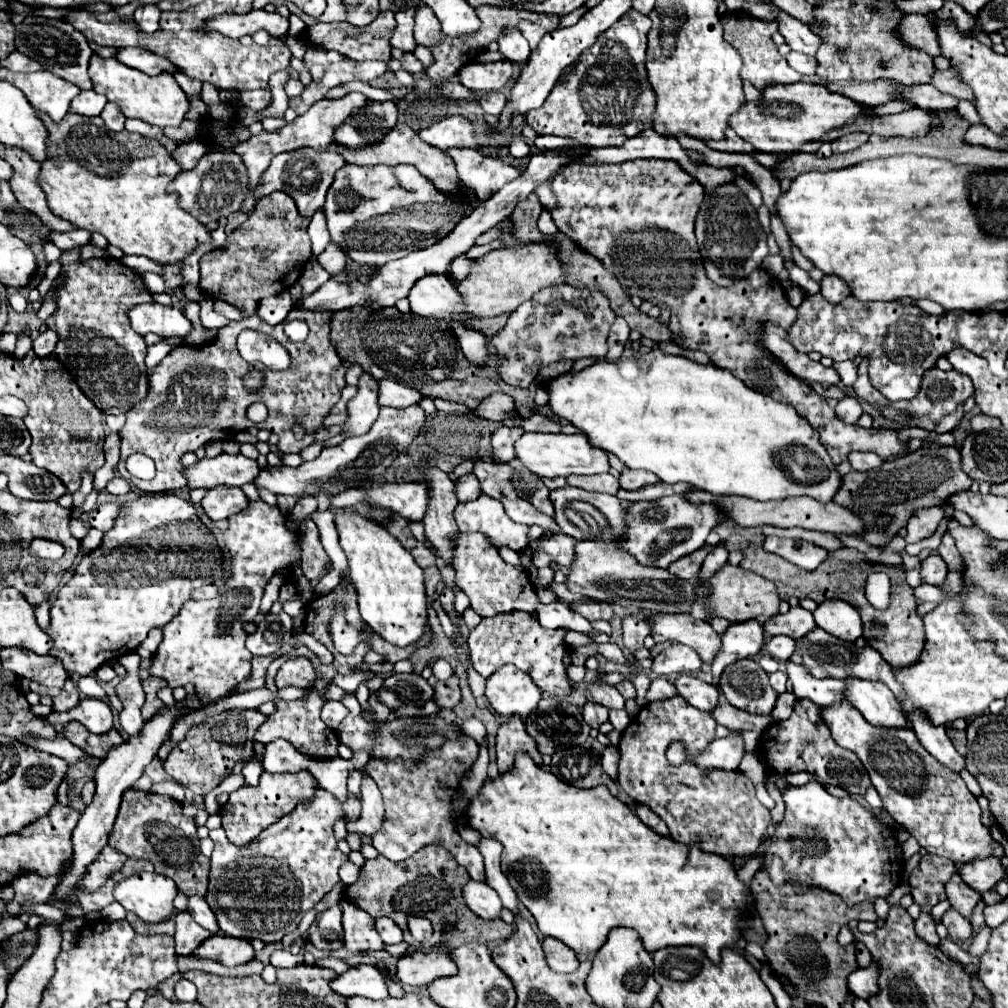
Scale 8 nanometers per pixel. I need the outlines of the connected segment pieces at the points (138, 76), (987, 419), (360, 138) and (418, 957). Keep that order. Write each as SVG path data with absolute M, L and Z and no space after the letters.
M92 54L88 72L94 84L94 92L104 94L108 96L110 102L118 104L120 112L126 118L138 118L160 128L180 126L180 122L184 120L184 114L188 110L188 98L182 92L182 88L176 84L172 74L162 72L158 76L148 76L144 72L136 72L134 68L128 68L118 60L104 60L98 54Z
M974 414L972 416L972 428L974 430L988 430L1000 428L1000 420L998 418L992 418L992 416L986 416L986 414Z
M374 102L366 104L366 108L358 108L346 124L340 124L334 130L334 138L346 148L362 148L380 140L392 126L396 124L398 108L394 102Z
M408 954L402 956L396 964L396 980L406 986L428 986L436 978L454 976L456 966L450 954Z

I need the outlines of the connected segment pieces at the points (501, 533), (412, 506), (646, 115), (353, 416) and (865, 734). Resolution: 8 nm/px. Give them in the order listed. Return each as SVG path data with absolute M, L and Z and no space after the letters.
M480 494L476 500L458 504L454 518L460 532L482 532L498 548L506 544L512 550L522 552L528 546L528 526L512 522L502 502L486 494Z
M422 482L378 484L378 486L372 486L370 490L350 488L350 490L344 490L340 496L334 496L332 506L346 508L362 500L368 500L376 506L384 506L392 512L398 512L398 516L414 522L414 520L422 520L426 514L428 488Z
M632 8L622 20L602 32L602 36L580 54L576 64L564 70L546 102L538 110L528 112L526 122L536 134L574 138L582 146L604 148L620 146L628 140L626 134L640 134L650 128L656 94L646 80L644 68L648 30L650 18Z
M364 372L358 380L358 394L346 404L348 418L342 426L342 436L360 436L370 430L374 420L378 418L378 382Z
M850 702L830 704L830 708L820 708L820 716L826 722L826 726L830 728L836 744L854 752L862 760L874 788L882 796L884 810L900 826L904 826L918 840L918 844L928 850L928 854L954 860L954 864L958 864L958 866L978 860L978 858L990 858L990 856L1002 858L1004 856L1002 846L996 840L992 840L990 828L986 828L982 824L982 810L978 806L976 796L966 788L960 774L950 772L948 768L940 766L926 752L926 748L922 748L922 744L918 742L912 728L874 728L870 722L864 720L864 716L858 712L858 708L854 708Z

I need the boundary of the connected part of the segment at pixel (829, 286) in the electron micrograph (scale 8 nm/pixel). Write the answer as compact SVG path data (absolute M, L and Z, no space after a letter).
M824 276L820 284L820 294L830 302L830 304L840 304L848 294L848 286L838 278L838 276Z

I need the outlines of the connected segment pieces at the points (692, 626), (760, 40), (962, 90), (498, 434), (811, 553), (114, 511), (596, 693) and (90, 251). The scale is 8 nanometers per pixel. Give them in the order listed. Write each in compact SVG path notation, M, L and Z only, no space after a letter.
M666 614L666 616L652 616L652 638L656 644L674 640L686 646L692 646L706 664L714 662L718 648L722 646L720 636L712 630L706 620L694 618L692 614Z
M744 10L738 12L726 12L722 16L722 24L724 24L724 38L730 40L730 44L738 50L738 54L742 56L742 72L740 76L750 80L758 90L764 90L770 80L780 80L780 82L794 82L794 70L788 66L788 62L778 54L776 44L772 42L772 34L774 34L774 22L768 20L758 20L754 16L750 16Z
M944 70L944 72L934 74L932 84L938 86L938 90L942 90L942 92L954 94L954 96L974 104L974 96L970 96L970 90L962 84L962 80L958 80L958 72L954 72L954 70Z
M498 426L492 432L492 448L494 448L494 456L500 462L510 462L516 458L514 452L514 442L522 436L520 428L506 428L506 426Z
M774 536L766 538L764 550L780 554L788 562L804 570L816 570L828 558L828 550L820 546L814 546L804 540L784 540L784 538L774 538Z
M114 502L98 504L88 514L88 524L98 528L98 530L102 530L102 532L108 532L114 526L114 520L118 518L118 512L120 512L120 504L114 504Z
M604 670L596 672L596 678L586 688L586 700L592 700L606 708L624 708L624 698L616 690L616 686L604 682L604 676L606 676Z
M82 246L80 248L80 260L90 260L90 258L106 258L106 250L96 248L96 246Z

